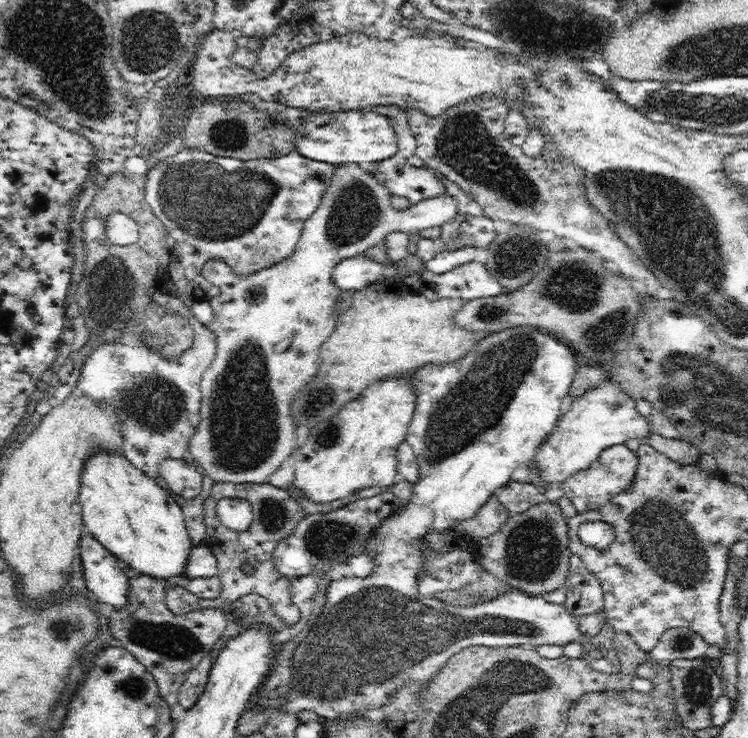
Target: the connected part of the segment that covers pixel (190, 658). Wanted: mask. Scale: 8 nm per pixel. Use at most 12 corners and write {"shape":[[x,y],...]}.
{"shape":[[129,578],[113,636],[157,680],[174,709],[187,672],[227,627],[224,611],[175,615],[166,587],[205,602],[220,578]]}

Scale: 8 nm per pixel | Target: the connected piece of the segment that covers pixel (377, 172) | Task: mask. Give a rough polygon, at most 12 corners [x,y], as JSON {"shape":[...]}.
{"shape":[[396,105],[379,111],[390,117],[397,137],[394,156],[366,165],[392,195],[410,204],[447,194],[433,168],[407,159],[417,142]]}

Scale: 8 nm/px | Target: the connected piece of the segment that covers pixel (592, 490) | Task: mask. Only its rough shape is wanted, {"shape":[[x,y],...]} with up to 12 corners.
{"shape":[[617,444],[560,487],[578,513],[630,488],[636,451]]}

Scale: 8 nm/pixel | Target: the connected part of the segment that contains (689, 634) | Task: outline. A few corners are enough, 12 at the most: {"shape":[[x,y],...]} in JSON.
{"shape":[[688,627],[668,629],[647,660],[704,657],[709,644]]}

